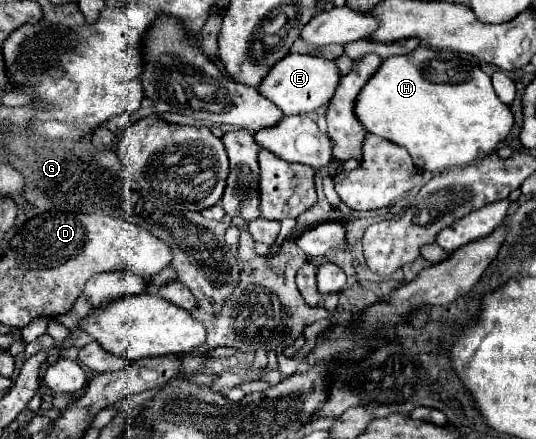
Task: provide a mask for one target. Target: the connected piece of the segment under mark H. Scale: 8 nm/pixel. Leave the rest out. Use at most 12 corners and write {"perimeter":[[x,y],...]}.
{"perimeter":[[461,53],[383,59],[353,113],[423,171],[471,165],[513,127]]}

